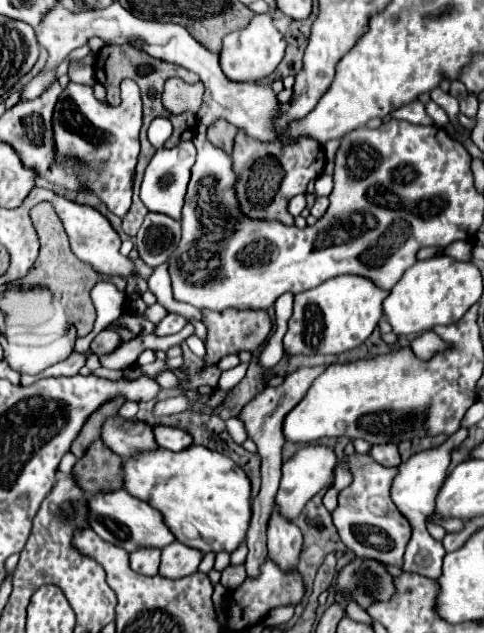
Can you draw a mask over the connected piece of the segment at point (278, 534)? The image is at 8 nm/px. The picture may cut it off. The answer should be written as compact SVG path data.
M275 507L269 525L267 525L267 547L269 547L269 557L281 567L281 569L291 569L299 561L299 553L303 547L303 537L297 525L289 519L285 519L279 509Z

